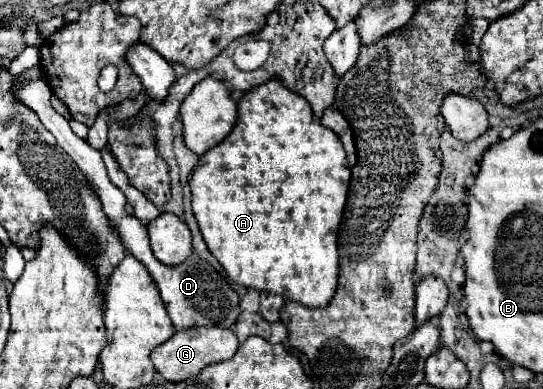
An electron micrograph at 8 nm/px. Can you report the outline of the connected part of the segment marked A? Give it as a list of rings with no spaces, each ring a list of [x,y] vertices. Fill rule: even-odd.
[[[273,79],[243,95],[233,131],[201,155],[189,187],[201,235],[231,281],[247,289],[281,295],[305,307],[323,307],[329,305],[337,291],[337,229],[347,201],[349,179],[351,165],[339,137],[319,121],[315,123],[313,111],[303,97]]]

